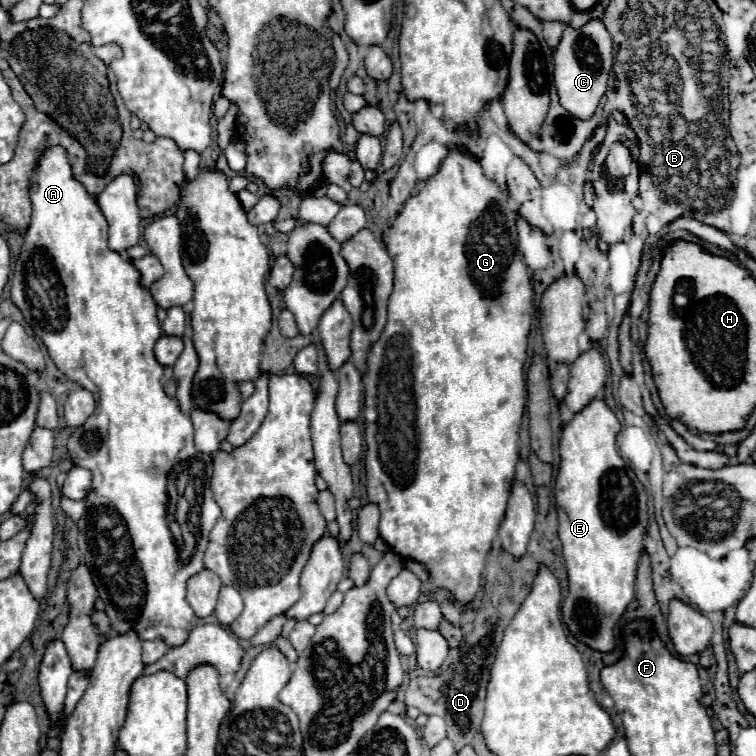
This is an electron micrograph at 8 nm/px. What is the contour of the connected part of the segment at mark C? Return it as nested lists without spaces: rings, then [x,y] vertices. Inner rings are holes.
[[[591,20],[581,30],[575,30],[573,26],[565,26],[561,42],[553,54],[553,60],[555,60],[553,80],[563,108],[579,120],[589,120],[595,114],[599,100],[607,92],[609,72],[613,66],[611,36],[603,26],[603,22]]]

